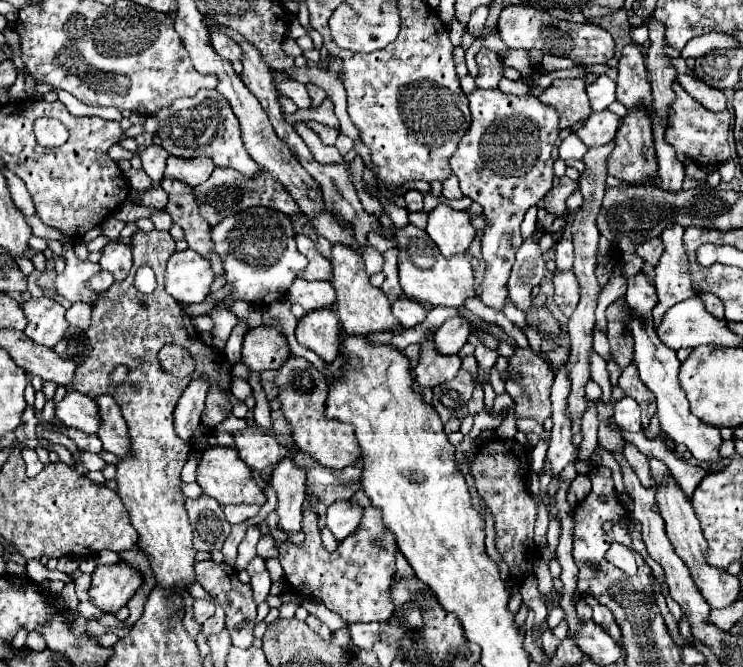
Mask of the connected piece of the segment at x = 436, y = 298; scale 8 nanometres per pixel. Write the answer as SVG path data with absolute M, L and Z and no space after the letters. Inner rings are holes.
M413 224L405 228L395 228L393 238L399 248L399 284L407 298L431 304L431 306L463 306L467 298L475 296L473 288L473 268L465 254L443 258L437 244L429 240L429 234Z

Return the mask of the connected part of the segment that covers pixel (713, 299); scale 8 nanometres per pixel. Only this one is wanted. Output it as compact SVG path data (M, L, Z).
M699 294L699 298L703 300L705 308L707 308L713 316L723 318L723 302L721 302L717 296L713 296L713 294Z

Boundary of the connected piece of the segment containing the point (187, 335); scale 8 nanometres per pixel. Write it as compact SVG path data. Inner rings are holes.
M135 232L129 246L133 250L133 266L129 276L121 284L113 284L107 292L103 292L93 306L93 322L91 328L85 332L93 346L93 352L77 370L75 390L89 398L109 394L117 400L123 412L133 442L133 458L121 458L117 464L117 494L131 516L133 528L139 532L137 546L149 558L157 578L157 586L169 592L171 604L175 608L181 608L183 598L179 592L175 592L175 586L187 590L187 584L195 582L195 548L191 544L193 534L185 510L185 496L179 490L181 468L191 448L173 430L173 410L189 380L179 380L163 372L157 362L157 352L167 342L181 342L181 346L185 346L197 360L197 370L193 376L205 378L211 384L201 422L215 428L231 414L233 406L219 388L219 370L223 364L221 354L201 342L191 318L183 314L177 300L173 300L173 296L169 296L163 286L165 264L175 252L175 240L169 232ZM139 266L153 268L157 276L157 290L153 294L141 294L135 288L133 278ZM119 364L129 368L129 376L125 378L123 386L113 386L109 374Z

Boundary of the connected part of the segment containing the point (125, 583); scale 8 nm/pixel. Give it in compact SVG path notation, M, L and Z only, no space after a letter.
M119 560L115 564L95 568L89 596L97 608L109 614L117 614L119 608L123 608L129 598L141 588L141 584L141 572L131 564Z

